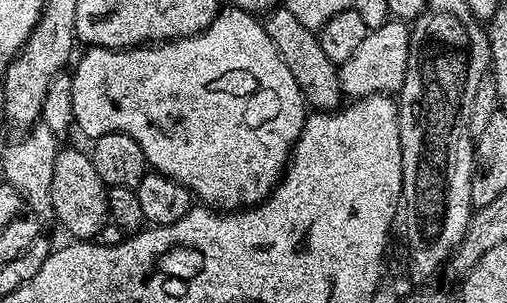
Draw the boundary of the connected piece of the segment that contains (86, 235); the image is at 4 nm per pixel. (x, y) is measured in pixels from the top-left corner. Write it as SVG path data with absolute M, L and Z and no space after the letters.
M59 148L52 167L52 217L71 234L74 239L94 239L107 225L110 208L106 202L108 186L96 175L93 156L78 149Z

